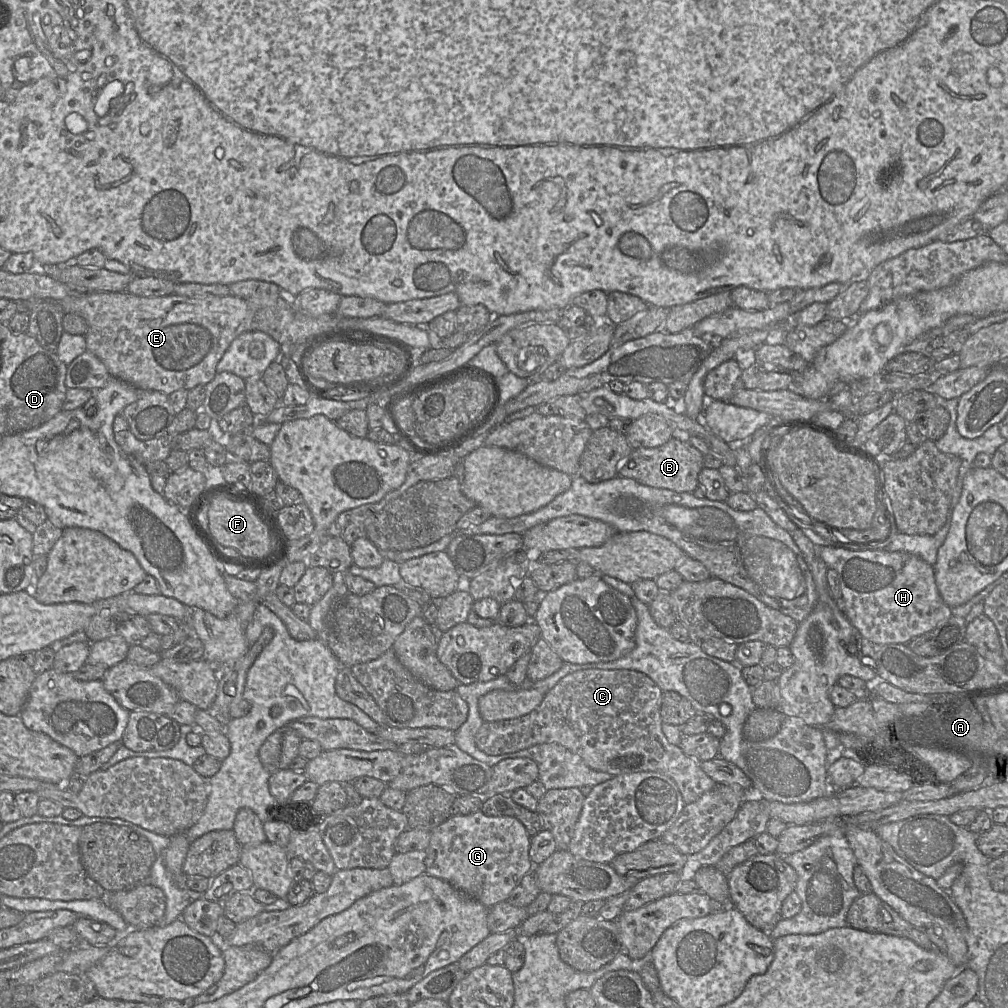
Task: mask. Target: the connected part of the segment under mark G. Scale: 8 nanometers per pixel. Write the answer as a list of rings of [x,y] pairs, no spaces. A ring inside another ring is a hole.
[[[481,811],[466,816],[452,815],[431,831],[430,844],[426,849],[425,874],[447,881],[463,894],[491,909],[507,901],[523,877],[535,868],[529,856],[530,845],[531,837],[517,818],[487,816]]]

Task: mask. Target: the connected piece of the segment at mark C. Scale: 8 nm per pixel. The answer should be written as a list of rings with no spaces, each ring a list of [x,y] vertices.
[[[586,669],[562,678],[543,698],[540,705],[519,718],[485,722],[475,735],[479,750],[491,756],[513,753],[538,744],[556,743],[577,754],[585,764],[612,777],[636,772],[657,771],[669,776],[677,785],[685,804],[697,801],[711,791],[716,782],[700,767],[700,762],[671,744],[663,734],[660,715],[663,691],[644,673],[629,669]]]

